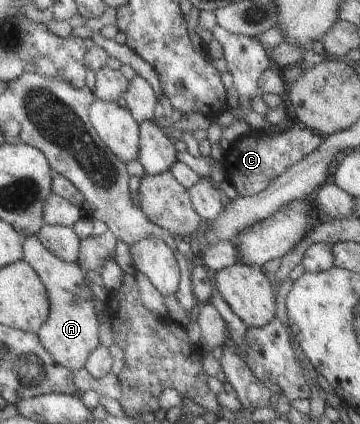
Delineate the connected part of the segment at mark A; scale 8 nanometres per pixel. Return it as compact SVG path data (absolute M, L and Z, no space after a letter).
M35 235L24 238L22 259L35 271L48 296L48 315L36 332L37 338L55 363L75 372L83 367L87 355L99 344L97 341L99 322L93 307L95 304L89 298L93 295L86 283L90 280L77 262L68 263L53 256L43 248Z

